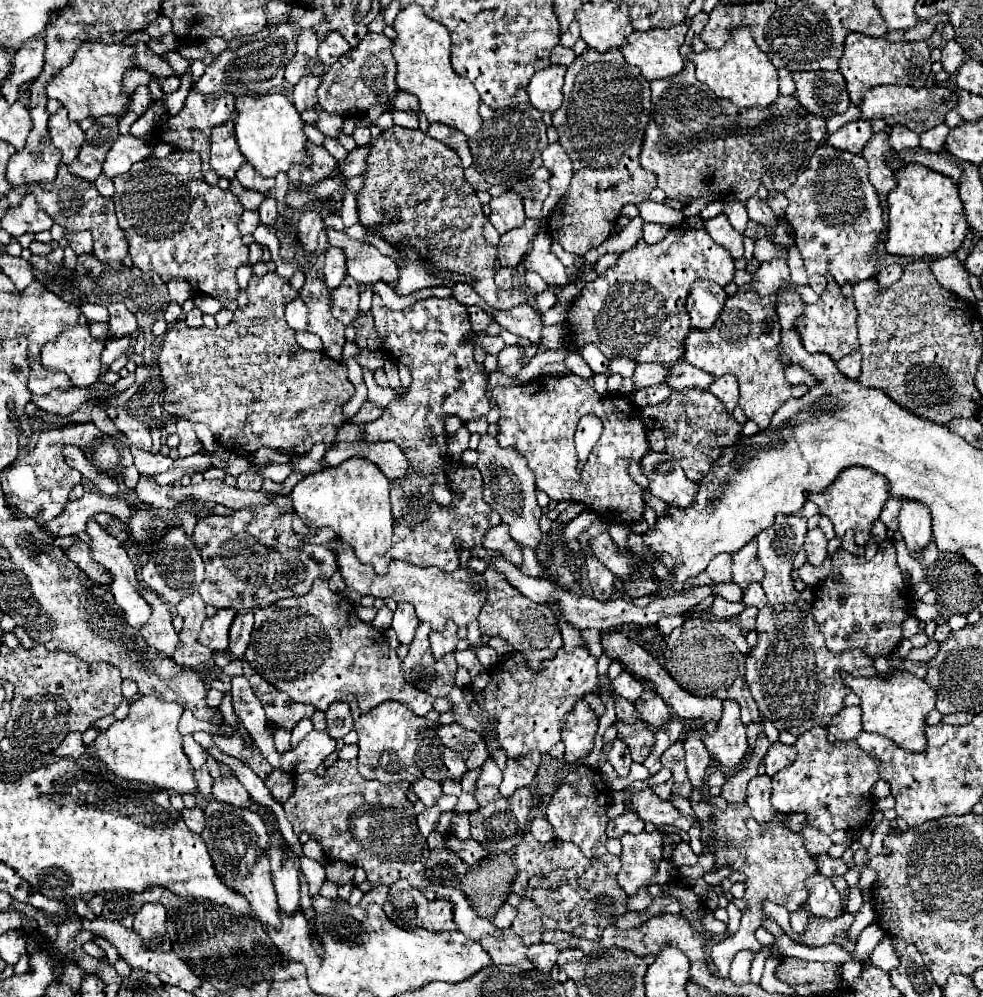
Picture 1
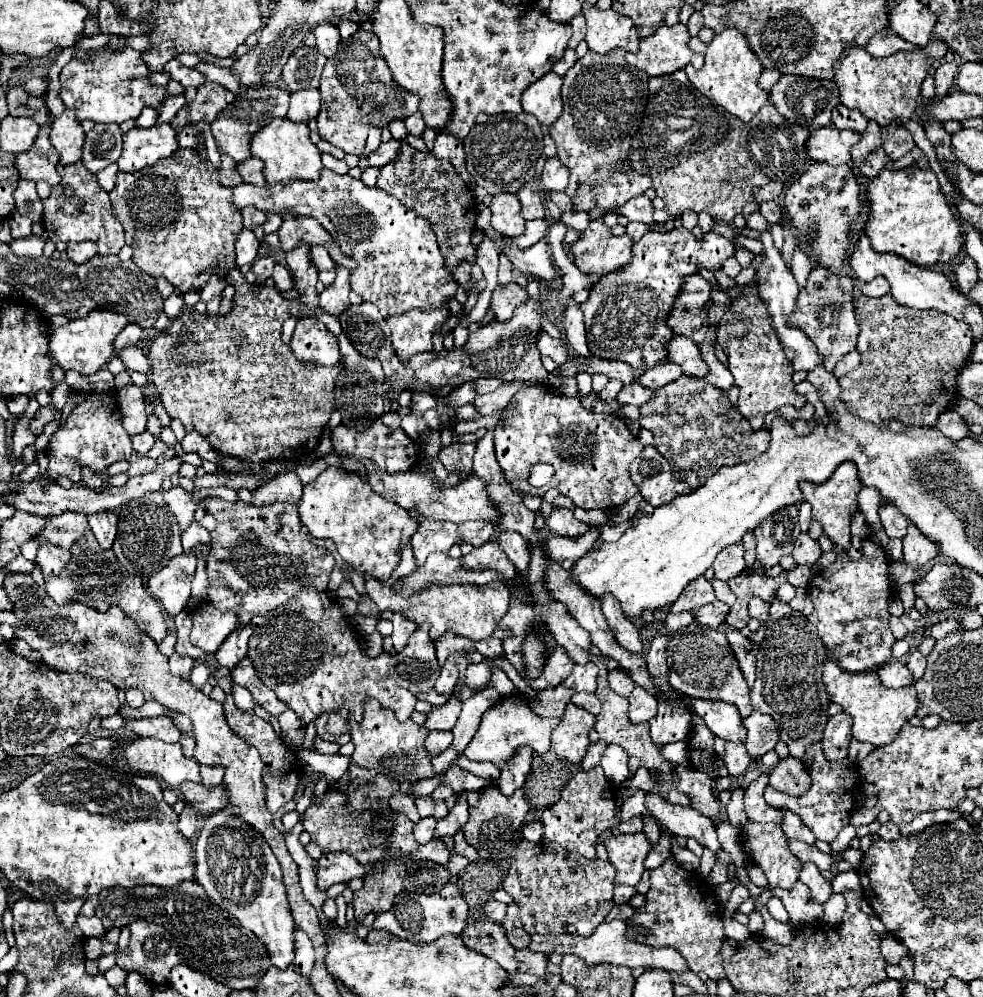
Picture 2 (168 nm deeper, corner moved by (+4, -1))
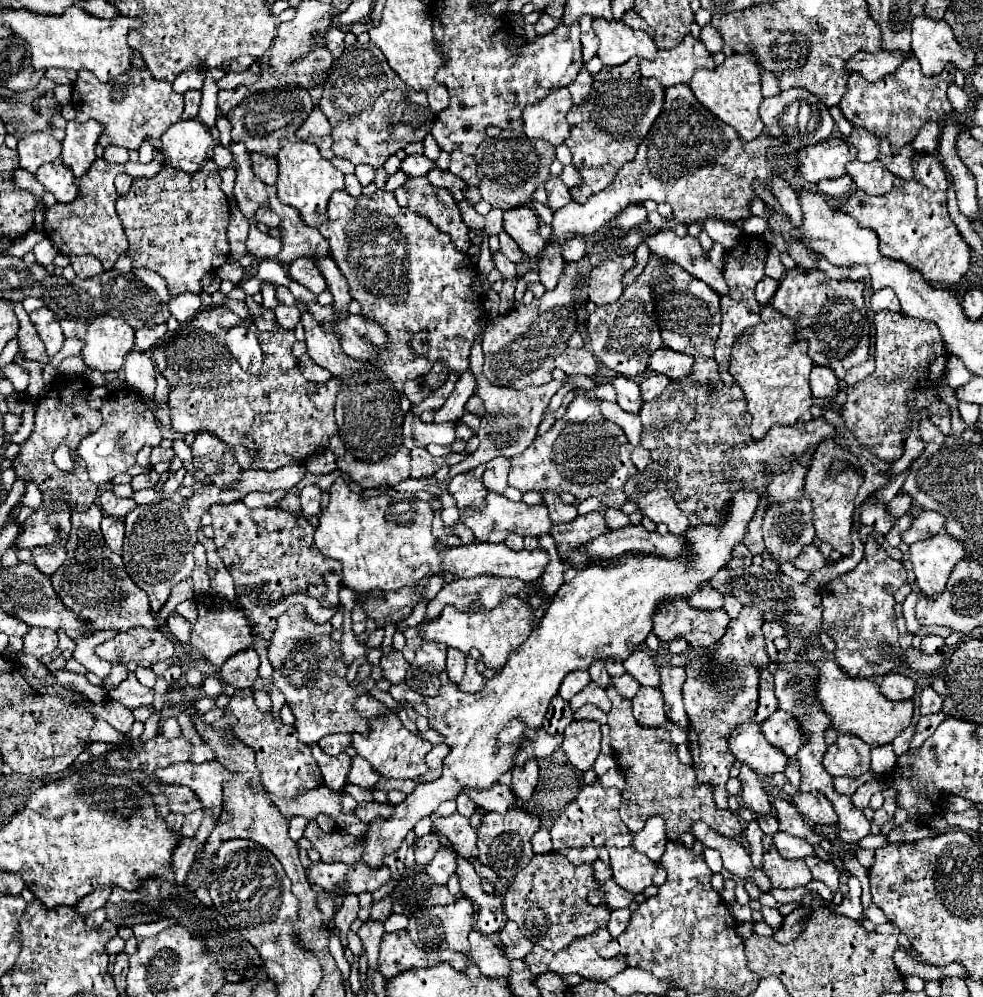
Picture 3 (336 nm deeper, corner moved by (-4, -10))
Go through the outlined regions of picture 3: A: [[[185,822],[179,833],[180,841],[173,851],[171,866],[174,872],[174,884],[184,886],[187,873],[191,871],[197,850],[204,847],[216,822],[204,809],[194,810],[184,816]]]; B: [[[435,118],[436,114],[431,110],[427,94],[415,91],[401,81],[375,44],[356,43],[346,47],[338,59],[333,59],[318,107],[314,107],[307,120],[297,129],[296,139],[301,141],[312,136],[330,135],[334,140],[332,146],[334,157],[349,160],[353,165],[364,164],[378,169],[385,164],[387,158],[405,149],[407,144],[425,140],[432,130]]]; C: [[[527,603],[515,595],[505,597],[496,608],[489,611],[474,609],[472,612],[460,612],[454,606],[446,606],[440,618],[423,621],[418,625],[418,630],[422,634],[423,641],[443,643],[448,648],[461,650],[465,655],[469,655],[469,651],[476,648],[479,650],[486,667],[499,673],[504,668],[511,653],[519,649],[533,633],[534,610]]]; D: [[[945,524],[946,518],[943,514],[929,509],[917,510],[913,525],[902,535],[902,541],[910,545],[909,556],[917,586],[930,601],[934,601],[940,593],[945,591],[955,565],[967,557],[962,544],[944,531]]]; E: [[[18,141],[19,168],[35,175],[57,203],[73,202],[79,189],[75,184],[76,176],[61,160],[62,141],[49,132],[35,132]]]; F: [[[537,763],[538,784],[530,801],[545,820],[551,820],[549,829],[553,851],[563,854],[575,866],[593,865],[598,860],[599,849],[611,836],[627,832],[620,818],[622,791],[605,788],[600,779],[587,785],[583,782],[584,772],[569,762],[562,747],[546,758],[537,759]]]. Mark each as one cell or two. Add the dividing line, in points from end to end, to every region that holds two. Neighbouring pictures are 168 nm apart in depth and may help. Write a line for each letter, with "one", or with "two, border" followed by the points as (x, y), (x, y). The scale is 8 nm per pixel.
A: two, border (205, 813), (193, 835), (180, 837)
B: two, border (317, 107), (321, 110), (330, 126), (330, 134)
C: one
D: two, border (943, 531), (925, 539), (914, 541), (910, 545)
E: two, border (60, 157), (43, 163), (35, 171), (35, 174)
F: one

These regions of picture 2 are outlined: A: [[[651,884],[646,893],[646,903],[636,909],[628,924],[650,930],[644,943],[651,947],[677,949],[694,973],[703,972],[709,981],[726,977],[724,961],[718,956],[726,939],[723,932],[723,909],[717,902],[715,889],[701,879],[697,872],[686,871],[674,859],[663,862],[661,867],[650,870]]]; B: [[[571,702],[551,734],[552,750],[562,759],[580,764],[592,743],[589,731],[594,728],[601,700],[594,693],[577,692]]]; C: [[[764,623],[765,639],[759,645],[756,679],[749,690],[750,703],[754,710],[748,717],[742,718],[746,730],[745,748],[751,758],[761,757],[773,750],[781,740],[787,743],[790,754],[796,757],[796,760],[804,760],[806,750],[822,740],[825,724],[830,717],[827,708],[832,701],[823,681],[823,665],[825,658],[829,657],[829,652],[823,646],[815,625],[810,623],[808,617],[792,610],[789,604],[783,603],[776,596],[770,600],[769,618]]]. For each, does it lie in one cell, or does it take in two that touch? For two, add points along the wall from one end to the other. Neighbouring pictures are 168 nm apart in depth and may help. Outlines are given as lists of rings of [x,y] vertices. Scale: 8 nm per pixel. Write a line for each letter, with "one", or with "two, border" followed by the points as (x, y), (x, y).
A: one
B: two, border (572, 701), (583, 707), (595, 716)
C: two, border (754, 710), (770, 716), (780, 739)

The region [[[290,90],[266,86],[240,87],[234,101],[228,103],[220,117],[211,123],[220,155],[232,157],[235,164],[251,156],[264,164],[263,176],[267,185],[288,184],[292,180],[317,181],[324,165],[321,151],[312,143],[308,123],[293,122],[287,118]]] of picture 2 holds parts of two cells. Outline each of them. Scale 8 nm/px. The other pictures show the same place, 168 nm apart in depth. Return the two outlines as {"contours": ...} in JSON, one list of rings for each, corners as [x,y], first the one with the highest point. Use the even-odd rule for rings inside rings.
{"contours":[[[[272,84],[266,86],[240,87],[234,94],[234,101],[228,103],[226,109],[223,109],[220,117],[216,117],[211,123],[211,133],[215,138],[217,151],[220,155],[232,157],[235,164],[240,161],[246,161],[251,157],[250,141],[251,137],[271,120],[277,117],[286,117],[290,102],[290,90],[279,89]]],[[[287,116],[277,117],[256,131],[249,147],[251,156],[263,161],[263,176],[267,185],[288,184],[292,180],[317,181],[324,168],[322,152],[311,141],[308,123],[290,121]]]]}

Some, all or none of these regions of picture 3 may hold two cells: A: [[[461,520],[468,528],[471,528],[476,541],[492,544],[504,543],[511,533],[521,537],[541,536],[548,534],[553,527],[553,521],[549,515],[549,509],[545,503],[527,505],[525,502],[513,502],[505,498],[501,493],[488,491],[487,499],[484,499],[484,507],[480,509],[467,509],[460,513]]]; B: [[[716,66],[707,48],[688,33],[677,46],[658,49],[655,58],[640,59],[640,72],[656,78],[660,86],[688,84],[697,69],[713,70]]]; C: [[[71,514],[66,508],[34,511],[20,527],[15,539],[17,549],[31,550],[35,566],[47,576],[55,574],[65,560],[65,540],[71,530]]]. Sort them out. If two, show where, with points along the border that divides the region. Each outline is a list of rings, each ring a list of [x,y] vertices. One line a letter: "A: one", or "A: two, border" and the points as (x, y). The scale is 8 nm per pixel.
A: one
B: one
C: two, border (64, 540), (57, 539), (50, 545), (37, 545), (31, 550)

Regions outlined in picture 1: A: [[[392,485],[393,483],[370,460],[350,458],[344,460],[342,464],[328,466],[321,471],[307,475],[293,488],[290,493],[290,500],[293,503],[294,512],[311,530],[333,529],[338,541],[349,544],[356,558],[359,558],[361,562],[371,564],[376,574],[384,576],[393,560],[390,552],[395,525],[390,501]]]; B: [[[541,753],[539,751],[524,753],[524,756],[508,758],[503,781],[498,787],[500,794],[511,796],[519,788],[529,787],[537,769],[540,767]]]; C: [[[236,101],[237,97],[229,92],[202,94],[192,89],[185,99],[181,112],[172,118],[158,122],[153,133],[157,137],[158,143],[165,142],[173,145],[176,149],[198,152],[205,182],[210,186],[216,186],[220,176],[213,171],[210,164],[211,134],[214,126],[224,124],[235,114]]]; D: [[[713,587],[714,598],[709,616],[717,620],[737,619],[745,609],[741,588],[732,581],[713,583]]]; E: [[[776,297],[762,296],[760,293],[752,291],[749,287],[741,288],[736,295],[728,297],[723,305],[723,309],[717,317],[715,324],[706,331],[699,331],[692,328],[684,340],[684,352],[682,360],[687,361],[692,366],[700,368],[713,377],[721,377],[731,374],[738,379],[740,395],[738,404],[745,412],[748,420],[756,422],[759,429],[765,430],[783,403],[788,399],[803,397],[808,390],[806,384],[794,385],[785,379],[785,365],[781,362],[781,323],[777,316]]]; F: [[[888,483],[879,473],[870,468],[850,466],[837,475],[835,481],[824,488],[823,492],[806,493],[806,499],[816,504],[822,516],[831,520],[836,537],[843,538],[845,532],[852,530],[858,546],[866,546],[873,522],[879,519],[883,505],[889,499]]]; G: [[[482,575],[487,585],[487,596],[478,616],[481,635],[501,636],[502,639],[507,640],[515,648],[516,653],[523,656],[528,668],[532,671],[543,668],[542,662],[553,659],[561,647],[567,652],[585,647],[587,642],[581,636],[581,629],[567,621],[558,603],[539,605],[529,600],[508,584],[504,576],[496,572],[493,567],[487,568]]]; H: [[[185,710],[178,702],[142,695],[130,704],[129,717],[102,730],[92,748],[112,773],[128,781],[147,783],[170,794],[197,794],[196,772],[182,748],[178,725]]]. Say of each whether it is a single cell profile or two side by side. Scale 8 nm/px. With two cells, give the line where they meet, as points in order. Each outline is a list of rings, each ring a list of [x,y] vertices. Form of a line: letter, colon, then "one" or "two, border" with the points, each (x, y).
A: one
B: one
C: one
D: two, border (714, 595), (720, 595), (728, 601), (741, 601)
E: one
F: one
G: two, border (548, 605), (558, 624), (562, 646)
H: one

